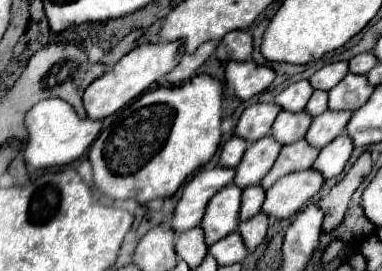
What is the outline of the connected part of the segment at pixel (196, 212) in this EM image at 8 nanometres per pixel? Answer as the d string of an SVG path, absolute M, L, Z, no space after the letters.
M216 166L212 170L200 170L182 192L182 198L176 206L174 218L170 222L172 230L176 234L200 226L200 218L204 218L204 206L212 200L212 194L216 194L220 188L228 186L236 176L234 168Z

